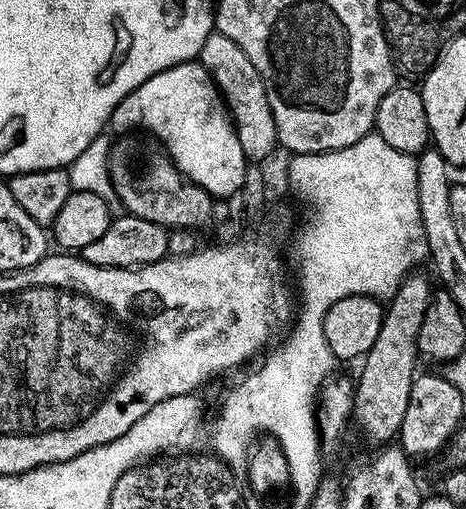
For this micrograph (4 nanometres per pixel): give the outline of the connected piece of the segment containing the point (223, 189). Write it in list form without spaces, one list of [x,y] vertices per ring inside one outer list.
[[[198,62],[178,64],[137,86],[137,90],[130,92],[113,110],[110,127],[116,128],[116,133],[119,134],[127,134],[132,130],[146,130],[163,145],[171,161],[181,170],[181,174],[188,176],[213,198],[234,197],[245,181],[249,161],[241,150],[241,142],[235,133],[235,123],[231,120],[231,114],[227,111],[222,96],[219,95],[219,87]]]

